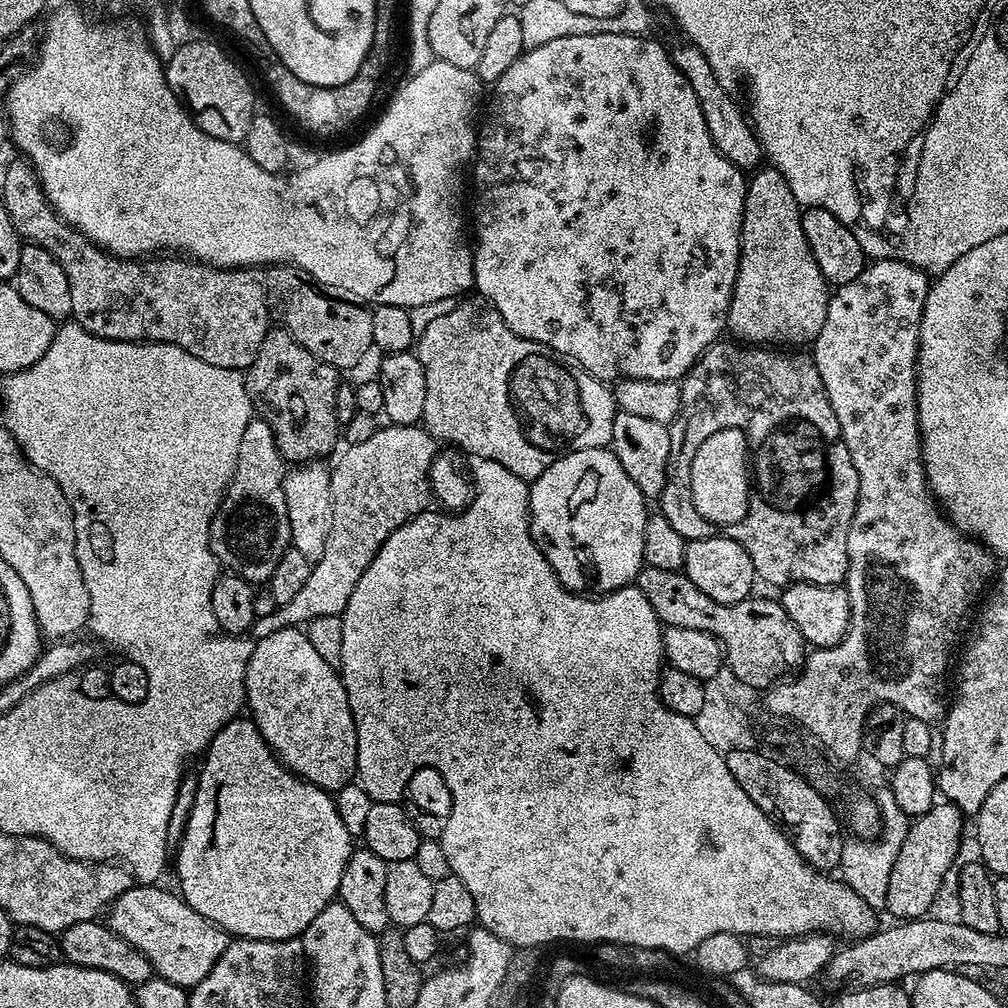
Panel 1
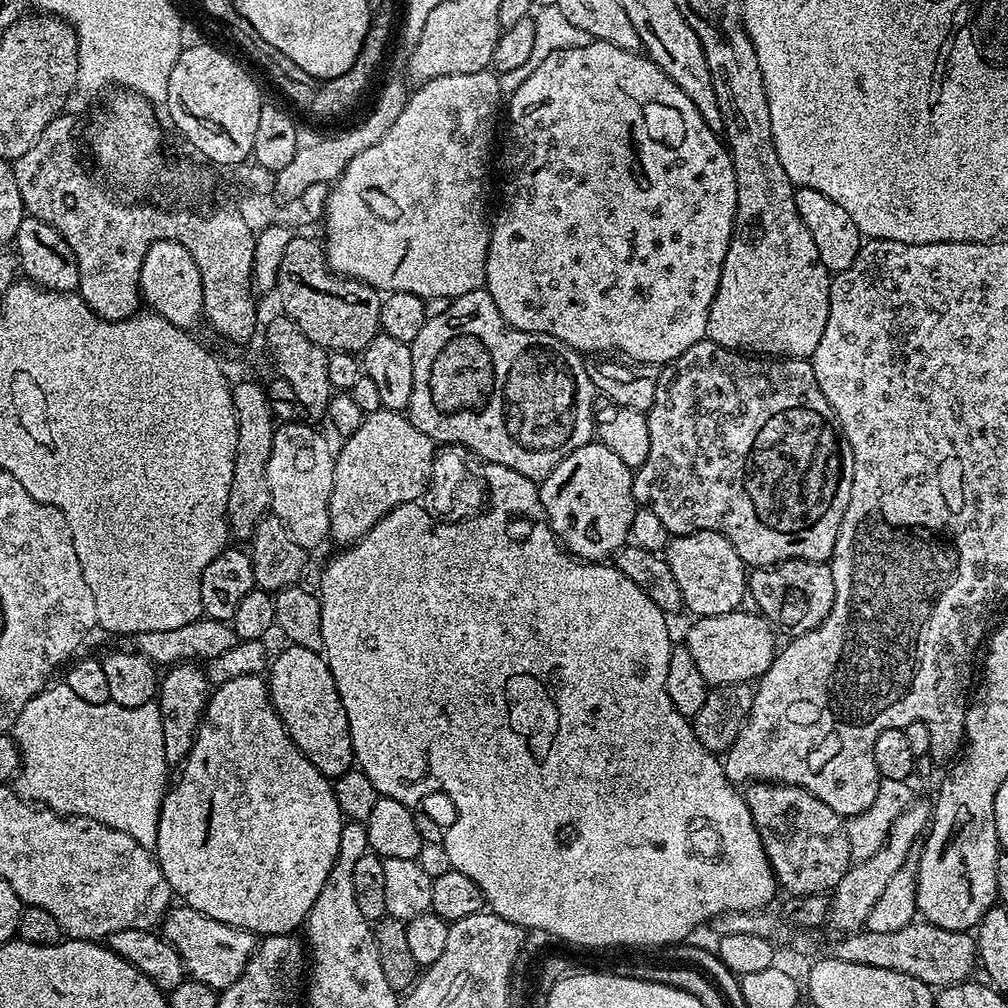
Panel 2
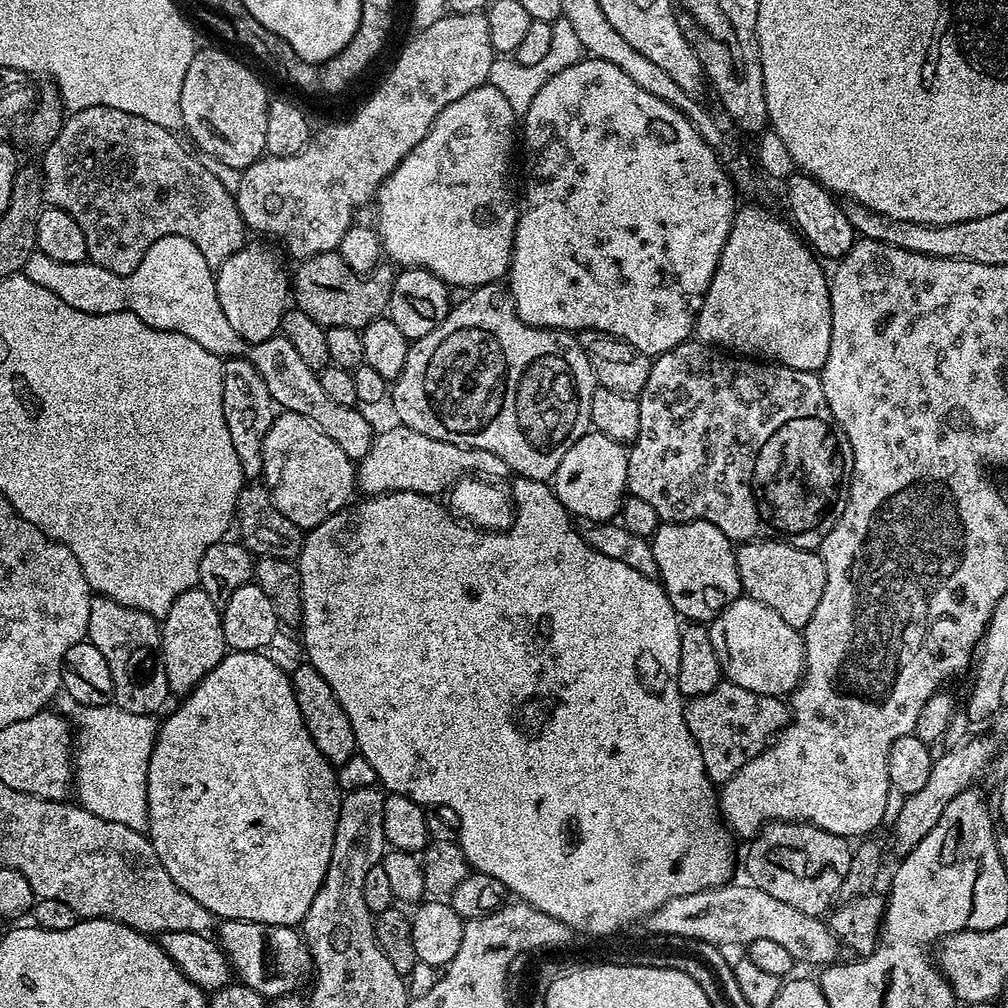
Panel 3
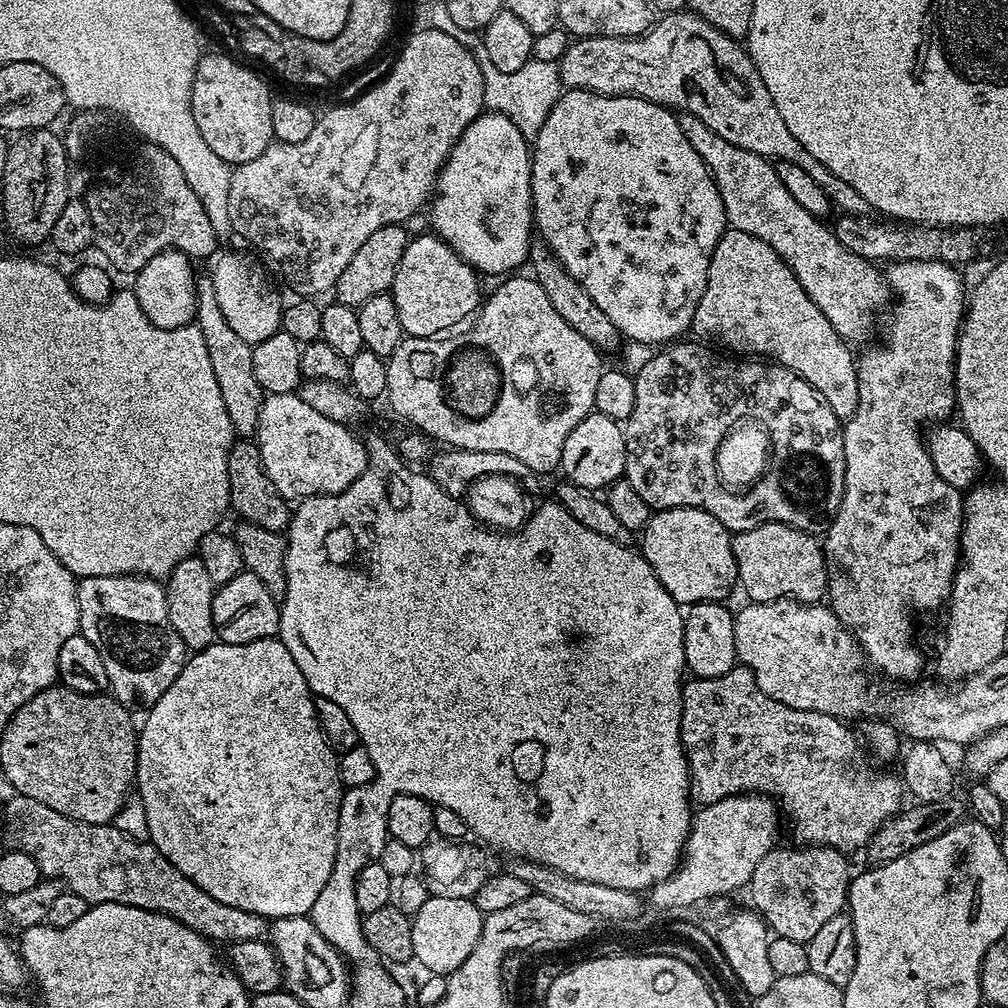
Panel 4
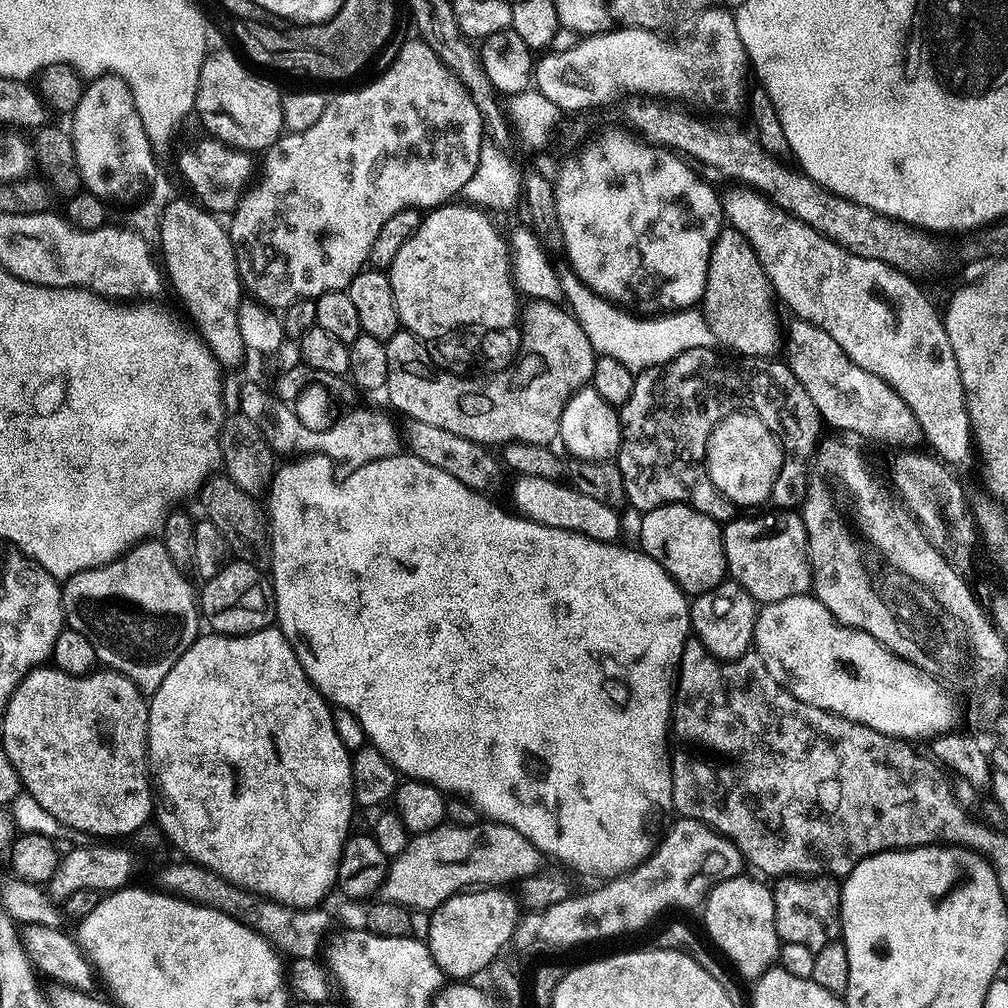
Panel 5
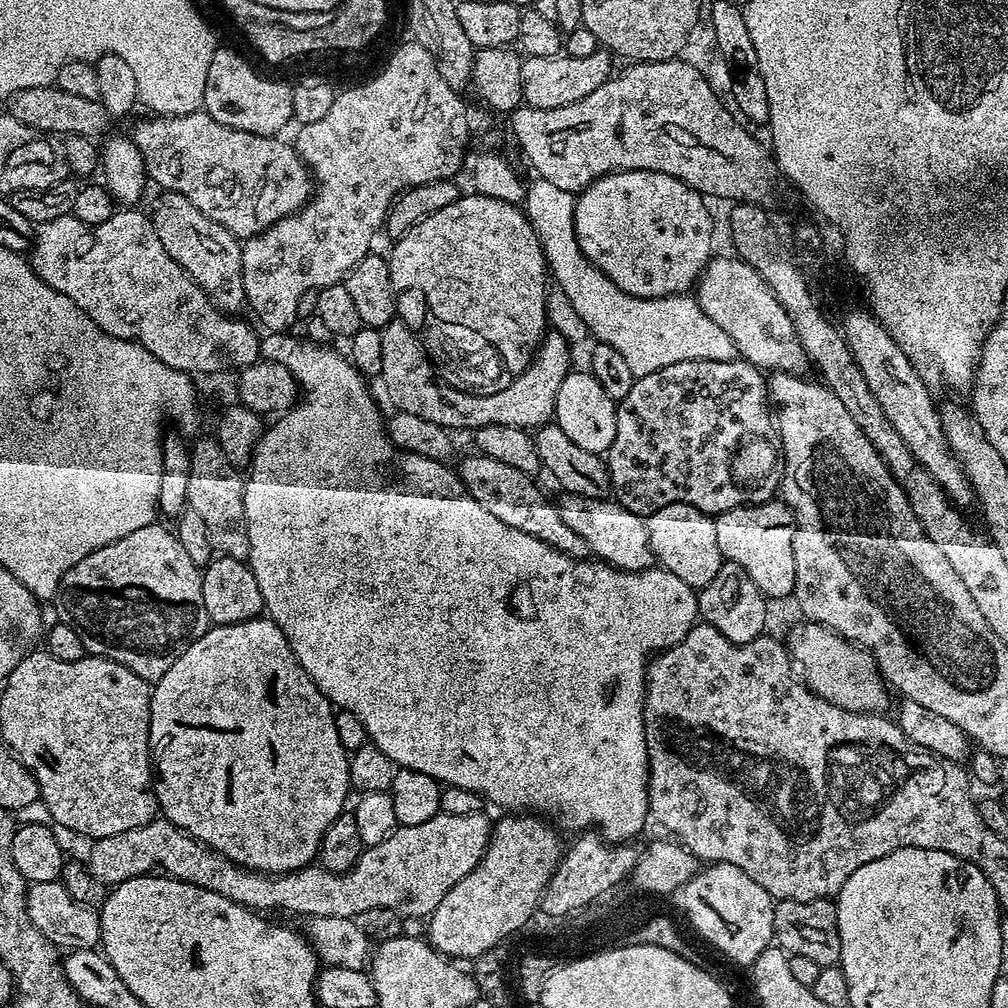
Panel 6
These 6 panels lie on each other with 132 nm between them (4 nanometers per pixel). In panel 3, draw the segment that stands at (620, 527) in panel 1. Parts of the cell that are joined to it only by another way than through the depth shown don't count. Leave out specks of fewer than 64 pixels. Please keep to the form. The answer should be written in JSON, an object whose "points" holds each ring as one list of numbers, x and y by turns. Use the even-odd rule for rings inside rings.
{"points":[[595,430,578,438,554,477,554,491,567,512,584,522,608,522,619,513,628,487,628,453,625,445,606,438]]}

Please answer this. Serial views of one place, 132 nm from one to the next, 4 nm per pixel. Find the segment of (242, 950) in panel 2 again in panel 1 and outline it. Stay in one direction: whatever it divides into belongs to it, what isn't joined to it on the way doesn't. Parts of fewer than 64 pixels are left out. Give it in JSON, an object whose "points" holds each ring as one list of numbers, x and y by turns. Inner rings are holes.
{"points":[[160,886,127,888,108,909,106,923,118,938,126,938,130,946,146,954,155,975,191,990,214,970,214,962,222,958,222,950,230,943,230,936,217,924,202,918,183,896,172,892,163,892]]}

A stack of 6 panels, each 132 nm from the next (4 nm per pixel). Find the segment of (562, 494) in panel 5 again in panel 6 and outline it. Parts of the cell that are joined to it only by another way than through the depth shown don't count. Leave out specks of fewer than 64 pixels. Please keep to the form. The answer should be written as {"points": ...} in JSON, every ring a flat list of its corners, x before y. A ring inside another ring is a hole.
{"points":[[567,493,559,501,558,510,562,522,586,542,589,551,612,567,628,572,638,572,655,565,655,556,649,546,647,521,626,510,615,499,586,499]]}

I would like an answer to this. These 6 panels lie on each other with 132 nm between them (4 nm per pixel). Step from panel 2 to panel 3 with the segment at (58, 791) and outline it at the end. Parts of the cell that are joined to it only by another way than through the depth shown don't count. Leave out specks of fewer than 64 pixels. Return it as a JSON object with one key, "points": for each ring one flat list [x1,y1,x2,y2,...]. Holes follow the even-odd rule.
{"points":[[63,691,54,704,62,716,70,719,74,729,74,796,80,807,90,810,90,814,98,814,103,820,147,833,146,782,150,754,156,745,157,717,130,714,115,703,87,708]]}

